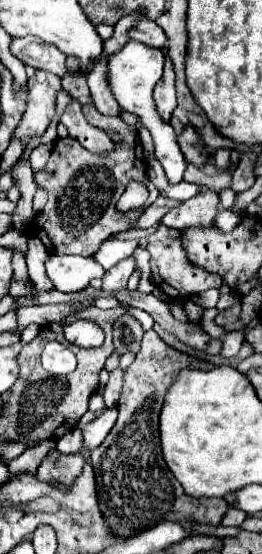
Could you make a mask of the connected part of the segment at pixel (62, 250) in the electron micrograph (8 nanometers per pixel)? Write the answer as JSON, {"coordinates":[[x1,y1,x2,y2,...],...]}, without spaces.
{"coordinates":[[93,105,83,107,89,123,99,123,101,129,113,129,121,135,123,145,115,145,115,151,95,157,83,149,75,139,65,137,53,143,51,157,43,171,35,171,37,187,47,191,47,205,39,211,25,229,25,235,41,239,45,249,53,255,95,255,99,245,117,231,127,231,137,217,123,217,117,211,117,201,129,181,147,181,145,157,137,137,137,131,129,131,121,117,105,117,93,111]]}

